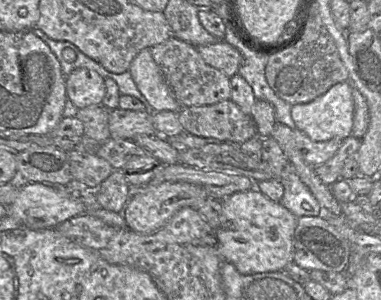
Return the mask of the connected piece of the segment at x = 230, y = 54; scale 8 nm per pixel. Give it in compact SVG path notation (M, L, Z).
M224 40L196 48L208 65L222 71L229 78L238 73L242 56L235 47Z

